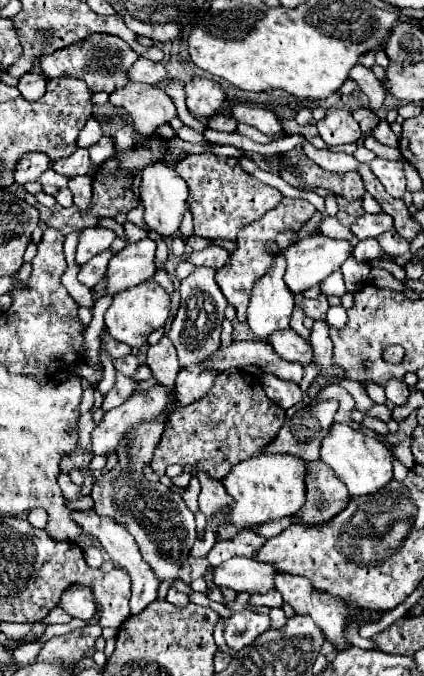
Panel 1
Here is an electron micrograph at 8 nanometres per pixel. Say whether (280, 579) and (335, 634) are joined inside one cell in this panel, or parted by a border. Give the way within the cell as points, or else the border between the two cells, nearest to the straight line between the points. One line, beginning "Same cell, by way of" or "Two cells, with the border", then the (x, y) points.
Same cell, by way of (291, 596), (307, 600)

